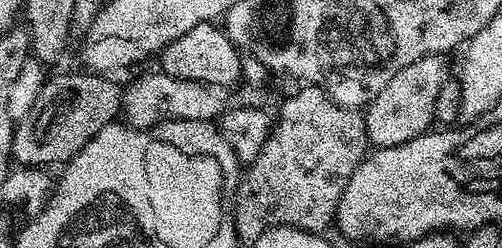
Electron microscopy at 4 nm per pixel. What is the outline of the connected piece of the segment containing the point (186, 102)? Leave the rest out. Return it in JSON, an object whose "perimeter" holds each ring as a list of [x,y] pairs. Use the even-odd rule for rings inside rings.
{"perimeter":[[[161,71],[138,77],[124,89],[124,117],[136,127],[149,127],[163,119],[177,121],[214,121],[224,112],[221,88],[199,81],[185,81],[170,77]]]}

